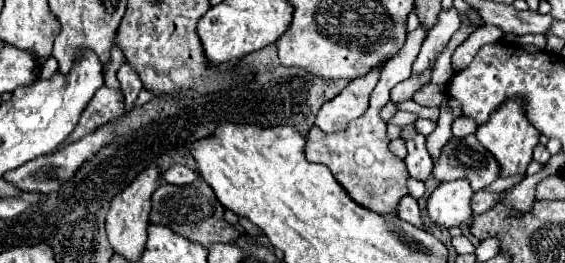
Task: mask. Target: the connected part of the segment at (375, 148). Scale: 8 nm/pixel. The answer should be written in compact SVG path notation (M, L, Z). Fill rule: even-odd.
M419 26L417 30L413 30L403 48L385 64L379 84L375 86L371 100L369 100L369 108L367 112L353 120L347 130L343 132L335 132L335 134L323 134L319 132L319 128L311 128L311 134L307 134L307 160L309 162L319 162L325 164L331 174L335 176L335 180L345 188L345 192L363 208L369 208L381 216L387 214L397 214L397 204L403 196L409 194L407 188L407 168L405 162L401 158L397 158L391 150L389 150L389 138L387 138L387 124L381 120L379 112L381 108L389 102L389 90L411 76L411 66L415 62L415 56L419 54L419 48L423 44L425 32L423 26Z

